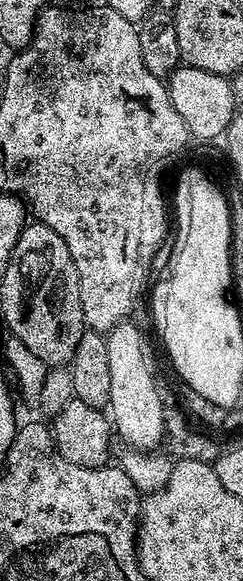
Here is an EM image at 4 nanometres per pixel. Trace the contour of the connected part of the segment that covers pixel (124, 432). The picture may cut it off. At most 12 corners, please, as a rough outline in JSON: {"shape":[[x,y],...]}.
{"shape":[[125,321],[107,332],[115,434],[140,452],[165,442],[166,402]]}

